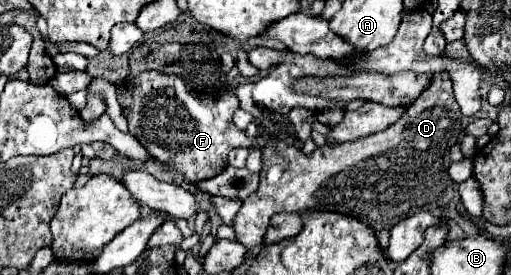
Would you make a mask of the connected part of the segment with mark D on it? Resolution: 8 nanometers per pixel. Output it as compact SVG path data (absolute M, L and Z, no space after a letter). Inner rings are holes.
M436 73L432 79L432 85L404 111L402 119L398 119L392 127L372 133L364 139L340 143L340 145L324 145L318 147L312 155L304 155L300 149L294 147L294 151L282 151L286 147L280 141L270 139L266 149L262 149L262 171L260 171L260 187L254 195L250 195L246 201L242 201L242 209L234 219L234 231L238 241L252 249L264 241L264 233L268 229L268 223L272 215L288 211L338 211L342 215L352 215L356 219L362 219L370 229L392 229L398 221L418 213L418 211L438 211L448 207L456 197L456 183L448 175L450 167L450 147L458 141L462 129L462 115L460 107L452 93L452 81L446 73ZM272 165L282 167L282 181L268 185L266 183L266 171Z

